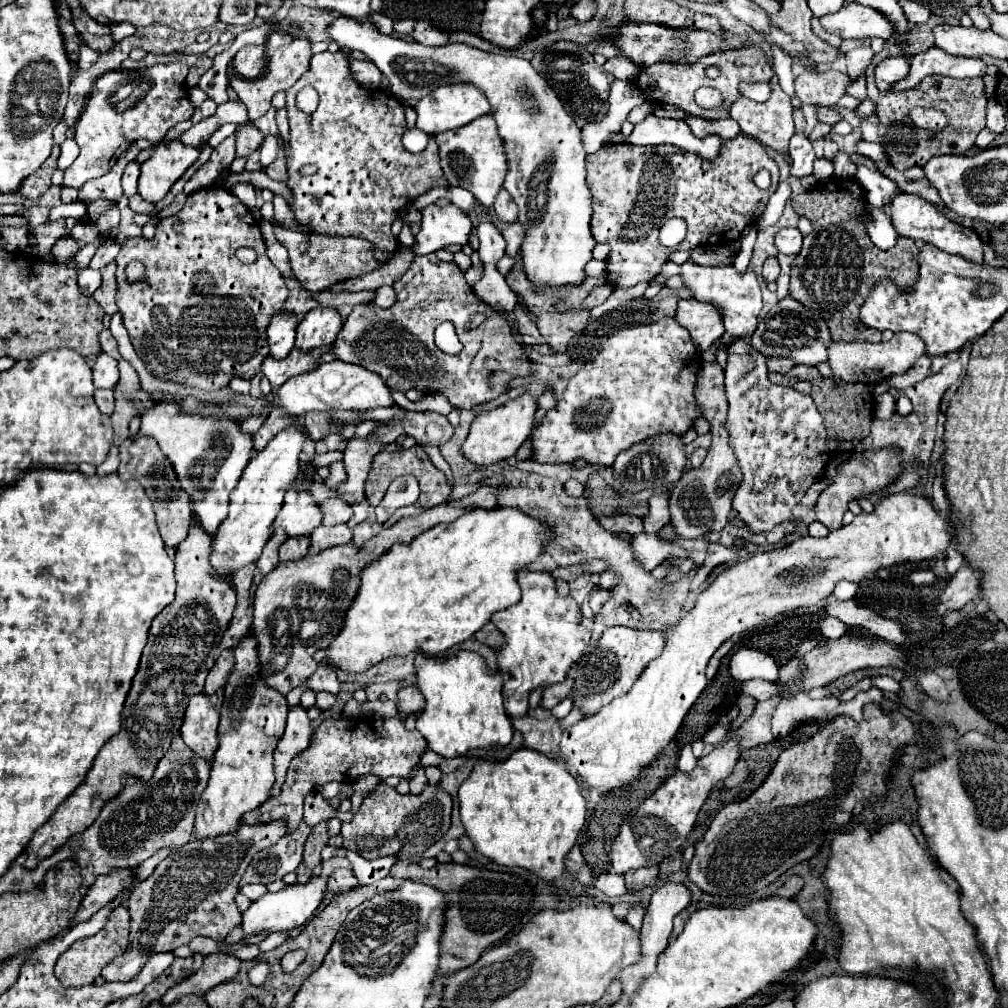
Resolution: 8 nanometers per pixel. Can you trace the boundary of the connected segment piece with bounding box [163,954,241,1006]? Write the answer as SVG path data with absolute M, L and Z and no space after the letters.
M211 954L205 958L203 966L199 972L195 972L193 976L189 976L185 982L173 986L171 990L167 990L167 994L163 996L163 1004L171 1004L187 994L197 994L203 996L207 990L211 990L217 984L223 984L231 978L235 978L235 974L239 972L239 960L229 956L229 954Z

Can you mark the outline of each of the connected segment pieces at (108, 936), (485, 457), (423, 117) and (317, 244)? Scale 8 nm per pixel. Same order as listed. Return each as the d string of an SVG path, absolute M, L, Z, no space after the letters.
M119 906L113 910L111 918L107 920L105 928L99 930L95 936L91 938L83 938L79 942L75 942L67 952L63 952L55 964L55 976L61 980L63 986L85 986L85 984L93 984L95 978L101 974L101 970L113 962L117 956L121 956L127 946L129 946L129 912L127 908Z
M523 394L515 400L509 400L507 404L491 410L491 412L481 412L473 422L471 422L471 430L469 436L465 438L465 442L461 444L461 452L463 456L479 466L489 466L501 460L507 460L511 456L515 456L517 448L525 442L525 438L529 436L531 428L533 428L533 416L537 410L537 400L529 394Z
M445 84L433 90L423 100L419 100L415 104L415 110L417 110L417 128L425 130L427 134L435 134L443 130L461 128L479 116L491 114L491 104L475 84Z
M275 224L275 236L277 240L289 250L289 262L295 278L301 282L301 286L313 294L327 290L335 282L339 282L343 276L363 276L367 272L373 272L381 266L375 266L373 250L367 246L367 242L359 242L359 238L319 238L315 234L303 234L293 232L283 226Z

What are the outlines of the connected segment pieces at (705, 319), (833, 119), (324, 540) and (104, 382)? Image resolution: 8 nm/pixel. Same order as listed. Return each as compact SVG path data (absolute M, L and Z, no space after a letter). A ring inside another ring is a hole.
M695 298L679 300L677 320L691 332L699 352L707 350L707 346L711 346L711 342L721 338L725 332L721 308L715 304L703 304Z
M821 106L821 108L817 108L817 118L819 118L819 122L825 122L825 124L833 126L833 124L837 124L841 120L841 114L837 110Z
M343 524L343 526L319 526L311 534L309 556L311 554L317 554L319 550L325 550L327 546L335 546L335 544L349 542L351 538L353 538L353 534L347 528L347 524Z
M99 354L95 366L93 366L93 384L97 388L109 388L113 390L115 384L119 380L119 370L117 370L117 362L115 358L107 356L107 354Z

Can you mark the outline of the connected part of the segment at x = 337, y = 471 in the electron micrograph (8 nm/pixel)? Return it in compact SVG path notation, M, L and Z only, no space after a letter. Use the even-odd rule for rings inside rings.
M336 461L330 465L330 473L327 480L325 480L325 484L327 486L337 486L339 482L343 482L343 478L346 478L343 461Z

